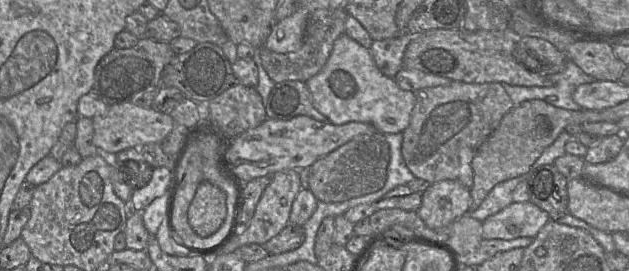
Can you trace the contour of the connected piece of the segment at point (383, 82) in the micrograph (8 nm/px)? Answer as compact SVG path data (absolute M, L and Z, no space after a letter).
M344 33L334 41L322 70L306 84L313 106L335 125L362 122L383 134L402 133L410 123L415 106L414 92L401 89L394 78L381 73L370 50Z

